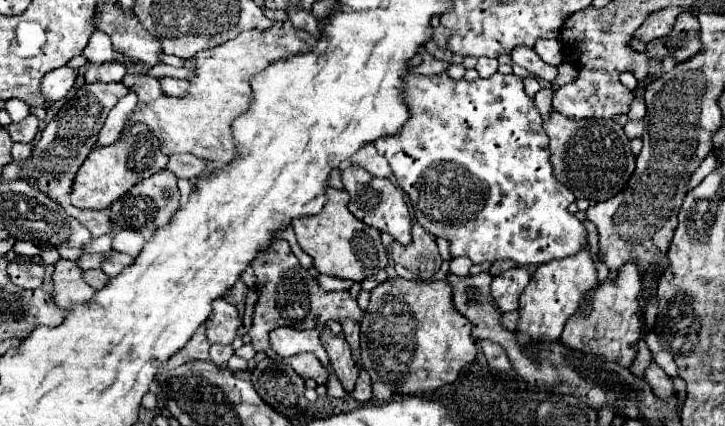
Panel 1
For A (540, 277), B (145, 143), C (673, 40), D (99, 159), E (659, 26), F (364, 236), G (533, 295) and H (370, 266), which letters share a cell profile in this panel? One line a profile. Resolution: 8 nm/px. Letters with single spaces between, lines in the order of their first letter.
A G
B D
C
E
F H

